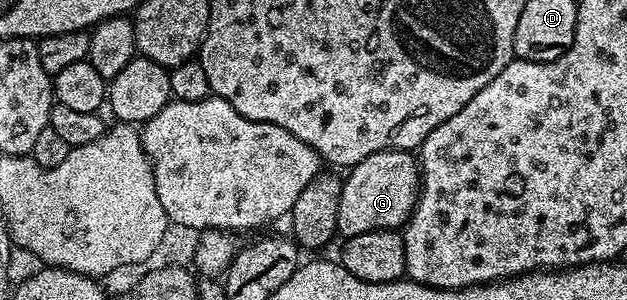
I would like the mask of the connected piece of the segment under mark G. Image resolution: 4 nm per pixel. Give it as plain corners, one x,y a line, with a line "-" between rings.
384,148
363,158
363,162
348,169
344,177
339,198
338,233
348,238
371,230
400,229
409,221
409,215
417,205
420,187
421,169
412,151

